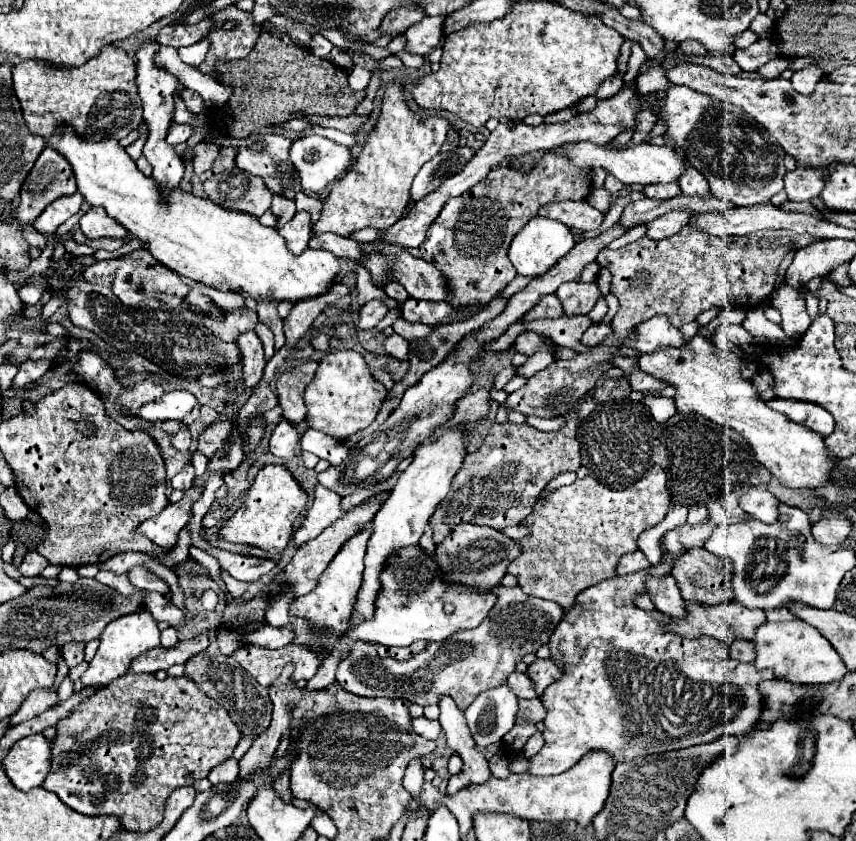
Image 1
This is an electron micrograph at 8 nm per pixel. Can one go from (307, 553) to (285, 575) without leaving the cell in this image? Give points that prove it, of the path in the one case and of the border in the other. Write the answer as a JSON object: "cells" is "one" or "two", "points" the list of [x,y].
{"cells":"one","points":[[290,575]]}

